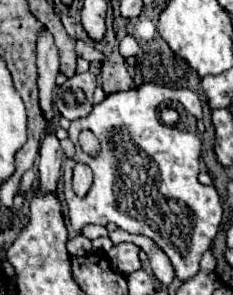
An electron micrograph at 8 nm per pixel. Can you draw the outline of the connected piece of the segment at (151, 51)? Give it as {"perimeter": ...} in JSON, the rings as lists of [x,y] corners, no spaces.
{"perimeter":[[[155,33],[155,37],[151,41],[143,41],[139,39],[139,53],[137,53],[137,65],[135,65],[135,85],[141,83],[157,83],[163,87],[189,87],[189,75],[193,73],[193,69],[177,55],[173,55],[173,51],[169,49],[169,45]]]}

